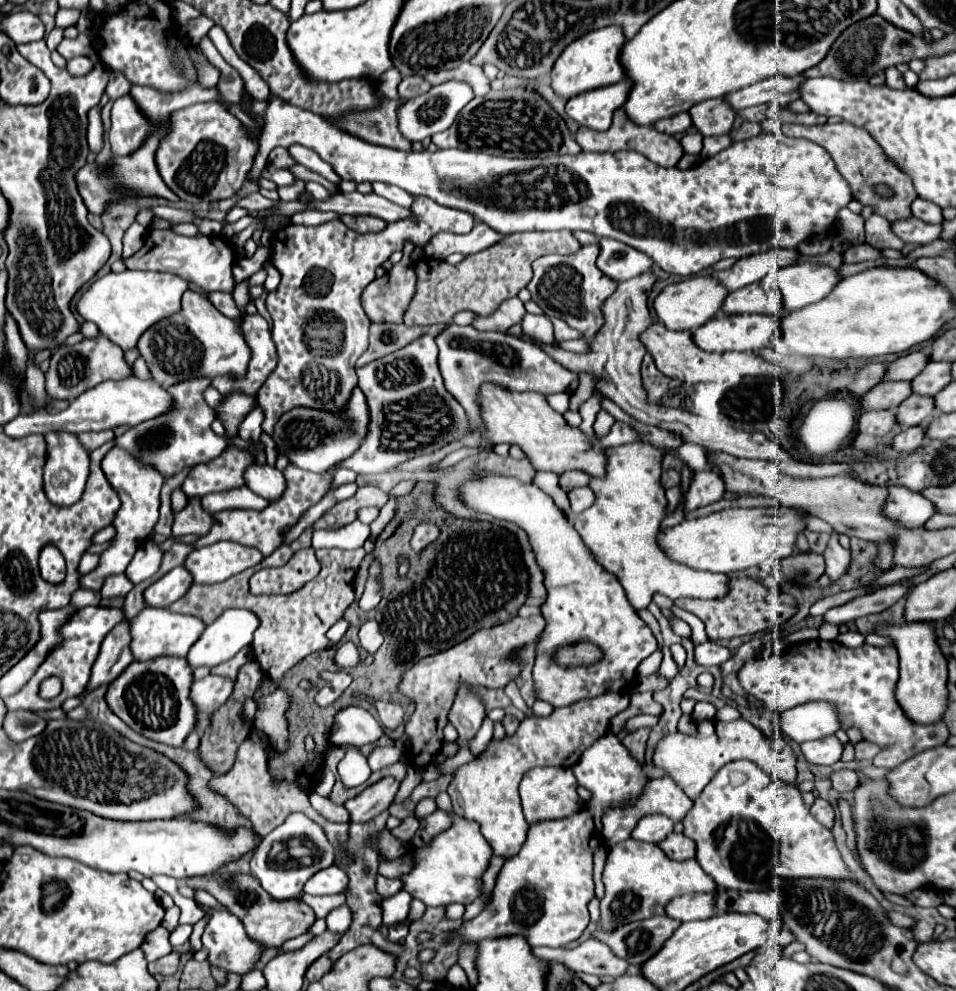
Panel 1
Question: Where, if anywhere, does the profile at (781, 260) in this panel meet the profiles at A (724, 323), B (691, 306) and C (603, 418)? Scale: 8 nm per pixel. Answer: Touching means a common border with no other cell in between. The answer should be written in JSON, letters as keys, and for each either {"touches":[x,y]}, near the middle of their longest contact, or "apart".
{"A":"apart","B":{"touches":[720,281]},"C":"apart"}

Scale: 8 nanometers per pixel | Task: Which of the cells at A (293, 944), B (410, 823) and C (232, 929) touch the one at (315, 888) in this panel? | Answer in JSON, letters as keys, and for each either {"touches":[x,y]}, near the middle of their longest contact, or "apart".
{"A":"apart","B":"apart","C":"apart"}

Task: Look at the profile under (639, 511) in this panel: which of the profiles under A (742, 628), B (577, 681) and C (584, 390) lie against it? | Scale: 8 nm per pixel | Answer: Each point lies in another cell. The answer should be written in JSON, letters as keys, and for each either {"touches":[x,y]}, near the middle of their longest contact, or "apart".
{"A":{"touches":[705,598]},"B":{"touches":[602,566]},"C":"apart"}

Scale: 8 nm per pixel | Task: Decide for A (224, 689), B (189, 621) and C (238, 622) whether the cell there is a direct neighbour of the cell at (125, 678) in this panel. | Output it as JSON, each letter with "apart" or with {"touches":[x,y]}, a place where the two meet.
{"A":{"touches":[194,704]},"B":{"touches":[159,656]},"C":{"touches":[188,663]}}

